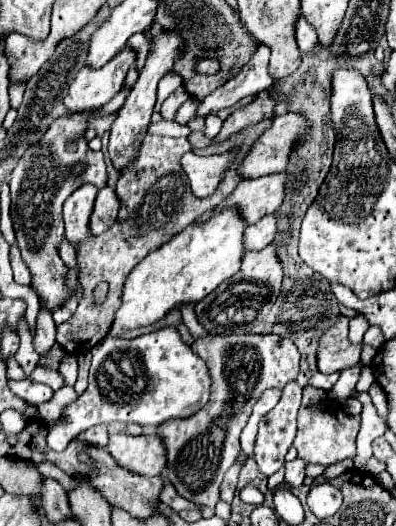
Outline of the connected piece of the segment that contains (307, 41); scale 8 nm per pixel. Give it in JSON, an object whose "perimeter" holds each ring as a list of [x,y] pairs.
{"perimeter":[[[297,17],[297,23],[295,23],[295,41],[299,45],[299,49],[305,53],[305,51],[311,51],[317,43],[317,37],[315,37],[315,29],[311,29],[311,23],[305,19],[305,17]]]}

